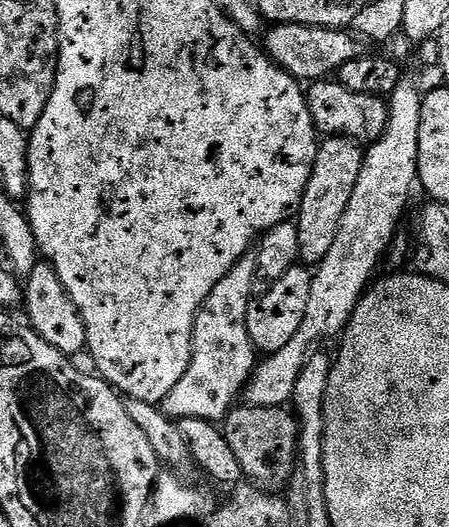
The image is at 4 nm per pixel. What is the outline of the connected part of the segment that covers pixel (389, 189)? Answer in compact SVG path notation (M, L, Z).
M403 80L395 88L393 94L387 98L387 121L384 123L381 138L372 143L365 150L363 172L359 172L359 181L355 183L355 192L351 192L351 200L347 204L347 212L343 212L343 224L339 224L339 236L335 236L335 245L331 252L323 256L323 260L313 270L311 280L311 297L307 300L307 316L303 316L303 324L299 324L299 332L291 336L291 344L281 350L268 355L264 360L258 361L257 368L249 377L249 385L243 391L243 398L251 406L280 406L292 403L295 384L299 380L299 372L311 360L313 354L322 349L321 342L328 338L336 339L344 335L347 324L360 304L361 297L374 281L373 273L385 254L385 249L393 242L397 234L397 225L405 214L405 205L409 202L409 193L413 186L418 185L417 157L419 156L419 124L421 123L422 91L417 91L417 86L409 80Z

